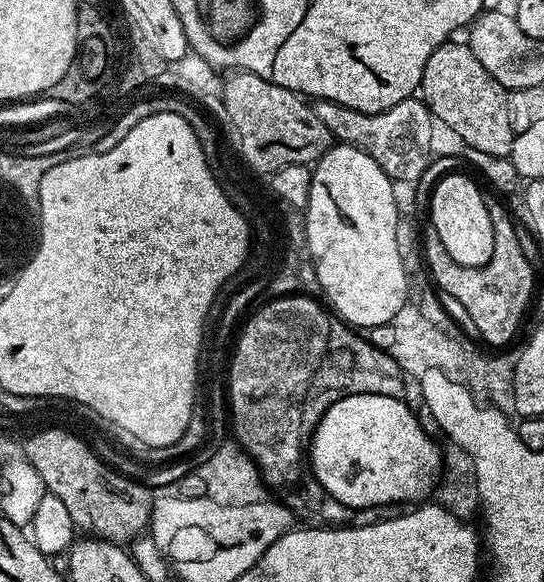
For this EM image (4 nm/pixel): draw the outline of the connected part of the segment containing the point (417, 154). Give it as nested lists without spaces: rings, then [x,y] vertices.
[[[422,99],[402,100],[384,112],[362,112],[328,100],[314,101],[313,107],[317,118],[325,122],[336,141],[353,144],[369,154],[369,158],[373,158],[373,162],[385,170],[389,179],[400,179],[416,185],[422,181],[422,176],[431,164],[431,139],[435,136],[436,128],[431,111]]]

